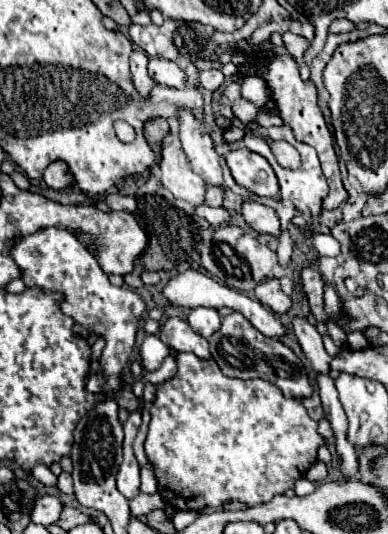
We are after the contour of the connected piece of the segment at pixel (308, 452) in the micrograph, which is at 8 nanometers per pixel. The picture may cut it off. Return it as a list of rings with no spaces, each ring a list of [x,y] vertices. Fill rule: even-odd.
[[[178,353],[176,355],[176,363],[178,363],[176,375],[156,387],[156,397],[154,397],[152,407],[150,407],[150,417],[152,417],[150,419],[150,429],[148,429],[148,437],[146,437],[146,443],[144,443],[146,457],[152,463],[154,477],[158,479],[158,493],[174,509],[178,509],[178,511],[190,511],[190,503],[192,501],[194,501],[194,509],[196,511],[200,511],[204,507],[224,507],[226,503],[234,503],[234,501],[244,503],[246,507],[256,507],[256,505],[268,503],[274,495],[284,493],[286,489],[292,489],[294,483],[296,483],[296,479],[304,477],[306,471],[318,461],[316,459],[316,451],[318,451],[320,445],[324,445],[324,437],[316,431],[316,427],[318,427],[316,421],[310,419],[310,415],[306,413],[304,405],[298,399],[282,395],[282,391],[276,385],[272,385],[272,383],[268,383],[264,379],[244,381],[244,379],[226,377],[212,359],[200,359],[194,353]]]

